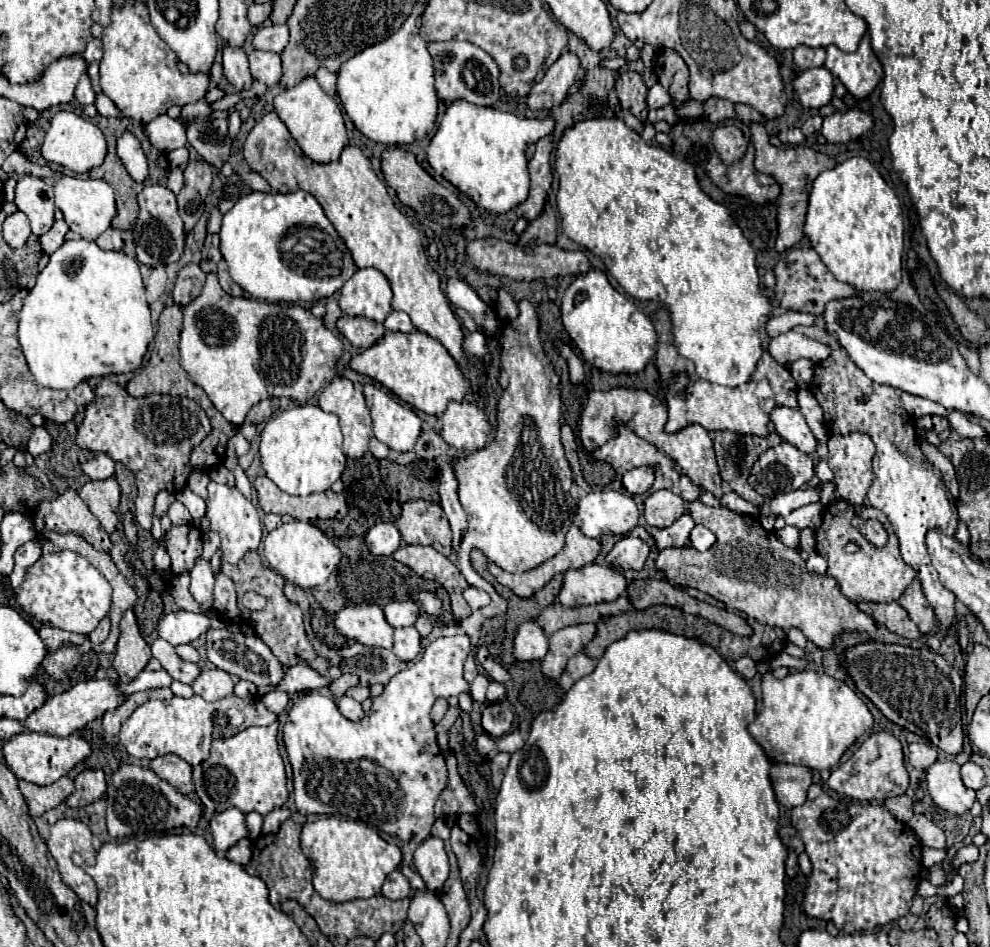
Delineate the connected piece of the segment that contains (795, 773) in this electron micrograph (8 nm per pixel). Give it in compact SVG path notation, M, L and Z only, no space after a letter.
M773 764L769 772L779 804L787 808L801 806L811 786L811 770L795 764Z

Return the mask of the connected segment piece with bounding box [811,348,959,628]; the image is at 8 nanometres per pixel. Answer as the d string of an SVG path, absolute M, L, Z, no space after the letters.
M843 348L835 350L827 360L815 366L815 376L811 382L811 392L823 408L823 418L831 434L865 432L873 438L877 452L873 456L875 480L865 496L863 506L873 506L885 512L899 538L899 548L903 560L915 570L923 584L923 594L935 612L939 624L951 628L955 622L955 594L949 592L937 578L931 566L925 536L931 528L939 528L947 536L954 536L959 516L949 492L937 472L919 450L919 436L915 430L915 420L907 414L899 400L899 392L891 386L877 384L857 368Z

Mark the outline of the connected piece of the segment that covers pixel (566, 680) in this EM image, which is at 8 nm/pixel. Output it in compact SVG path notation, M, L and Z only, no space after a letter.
M579 652L577 656L573 656L565 668L565 672L561 674L561 688L569 690L577 680L581 680L583 676L591 674L595 670L595 660L589 658L587 654Z

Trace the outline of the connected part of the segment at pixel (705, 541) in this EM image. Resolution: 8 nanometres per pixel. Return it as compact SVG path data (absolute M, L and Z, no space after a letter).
M695 526L689 532L689 540L691 540L691 548L695 548L699 552L705 552L705 550L709 550L713 546L715 534L711 530L707 530L705 526Z

